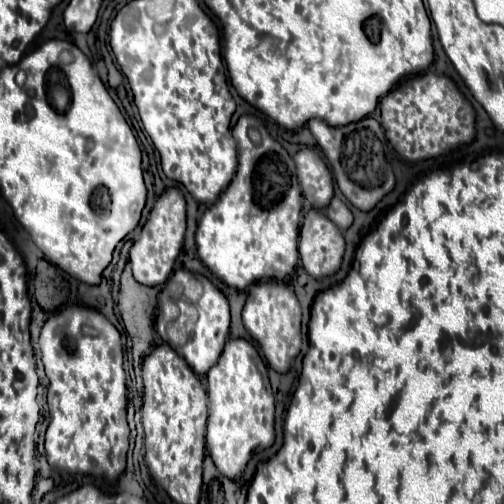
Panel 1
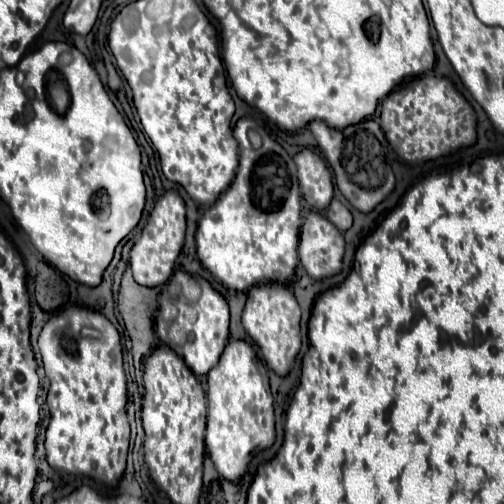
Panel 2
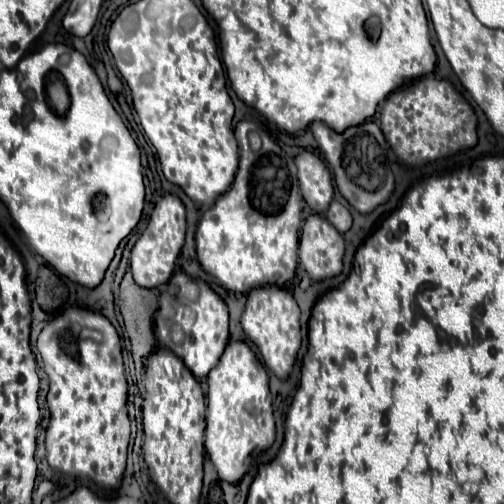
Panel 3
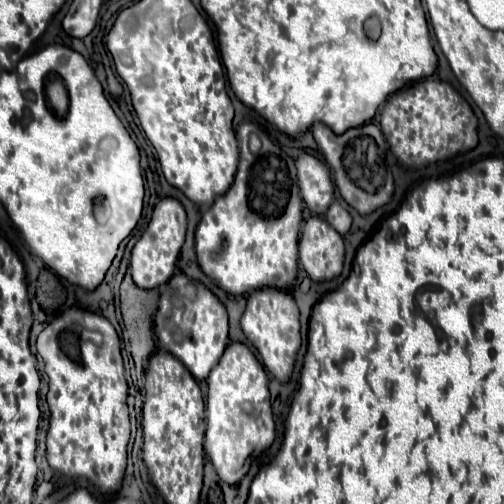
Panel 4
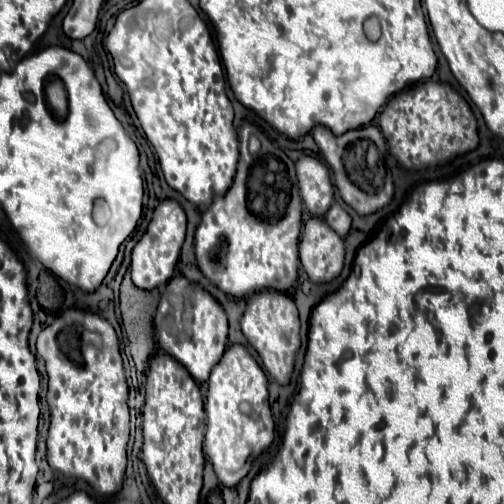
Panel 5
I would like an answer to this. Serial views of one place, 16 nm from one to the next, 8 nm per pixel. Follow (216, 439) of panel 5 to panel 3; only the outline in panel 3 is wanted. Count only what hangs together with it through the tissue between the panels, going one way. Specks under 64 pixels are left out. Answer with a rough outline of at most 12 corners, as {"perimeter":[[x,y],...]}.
{"perimeter":[[230,342],[208,374],[206,454],[236,484],[274,442],[268,372]]}

